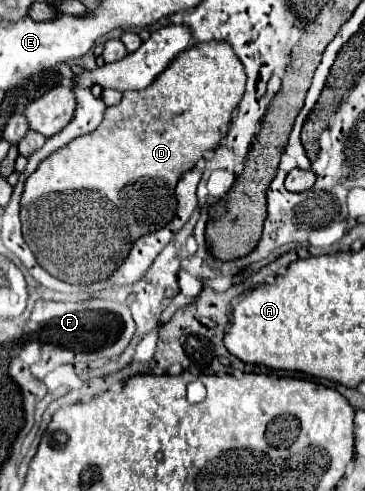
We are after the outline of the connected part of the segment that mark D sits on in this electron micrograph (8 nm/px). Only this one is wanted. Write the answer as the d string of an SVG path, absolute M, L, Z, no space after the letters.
M198 42L194 46L190 46L188 50L180 52L172 64L168 64L168 68L158 74L154 78L154 82L144 88L144 90L126 90L122 92L122 100L116 106L108 106L106 108L106 116L102 120L102 124L80 138L74 138L72 142L68 142L68 146L62 146L60 150L52 152L48 158L44 158L38 168L26 178L24 182L24 192L22 192L22 200L20 200L20 218L22 218L22 234L26 244L30 246L30 250L34 252L38 264L50 272L54 278L60 278L64 282L70 284L92 284L98 280L106 280L128 256L132 244L154 230L160 230L162 226L166 226L174 214L176 214L176 196L174 196L174 186L178 182L178 178L196 166L198 158L202 158L202 154L206 150L212 150L220 144L220 140L226 136L228 132L228 124L230 124L230 116L232 110L236 108L236 104L240 102L242 94L244 94L244 86L246 86L246 74L242 68L242 62L232 54L232 46L228 46L226 42Z

